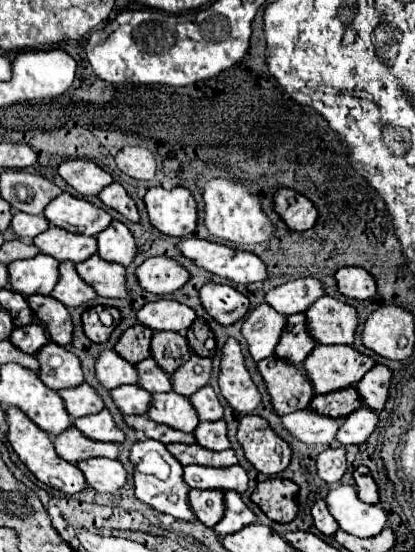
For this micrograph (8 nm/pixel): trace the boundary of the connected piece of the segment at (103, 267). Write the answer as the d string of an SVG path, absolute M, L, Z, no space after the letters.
M93 255L75 267L77 273L97 291L97 295L113 299L127 299L131 295L127 289L127 273L123 265L109 263L99 255Z

